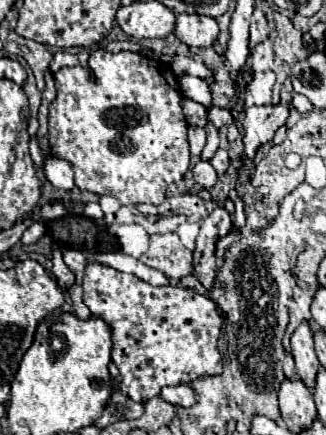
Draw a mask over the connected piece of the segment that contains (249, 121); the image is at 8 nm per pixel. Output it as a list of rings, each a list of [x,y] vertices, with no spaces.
[[[289,104],[271,106],[251,106],[245,110],[243,120],[243,156],[255,158],[261,144],[271,142],[275,130],[281,128],[289,116]]]

